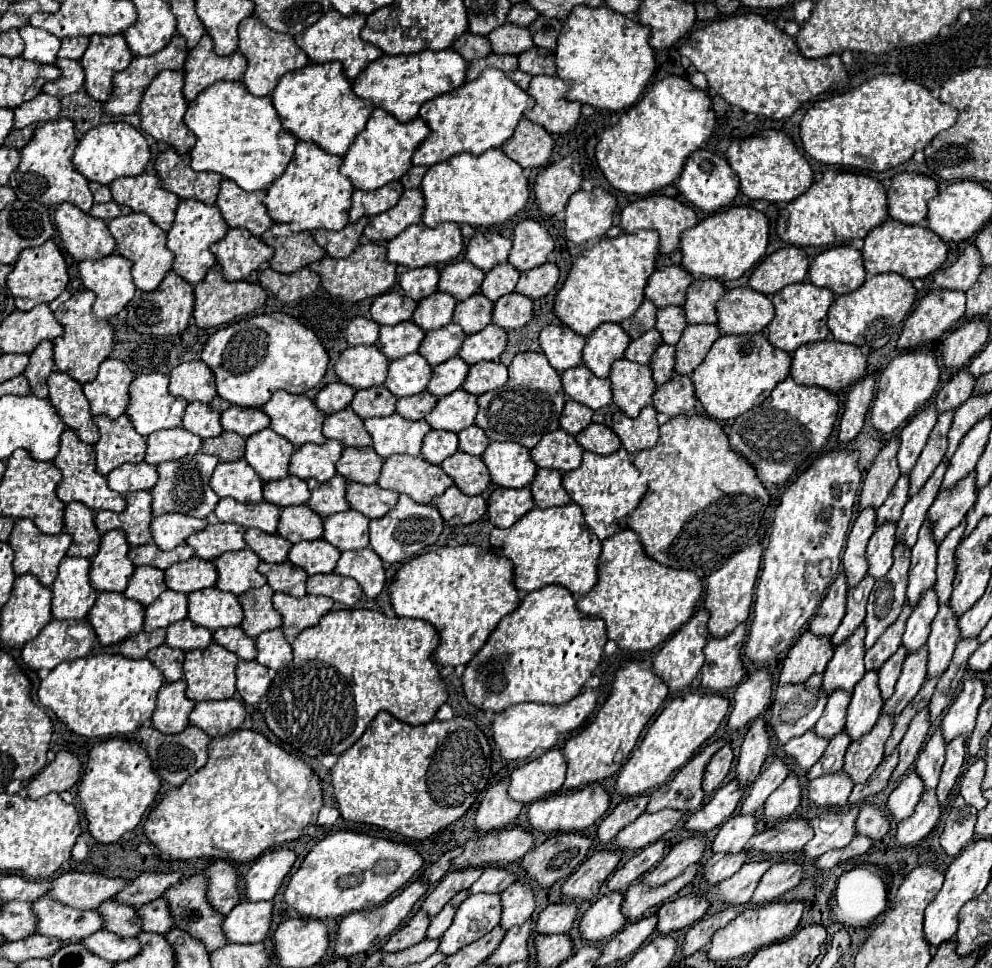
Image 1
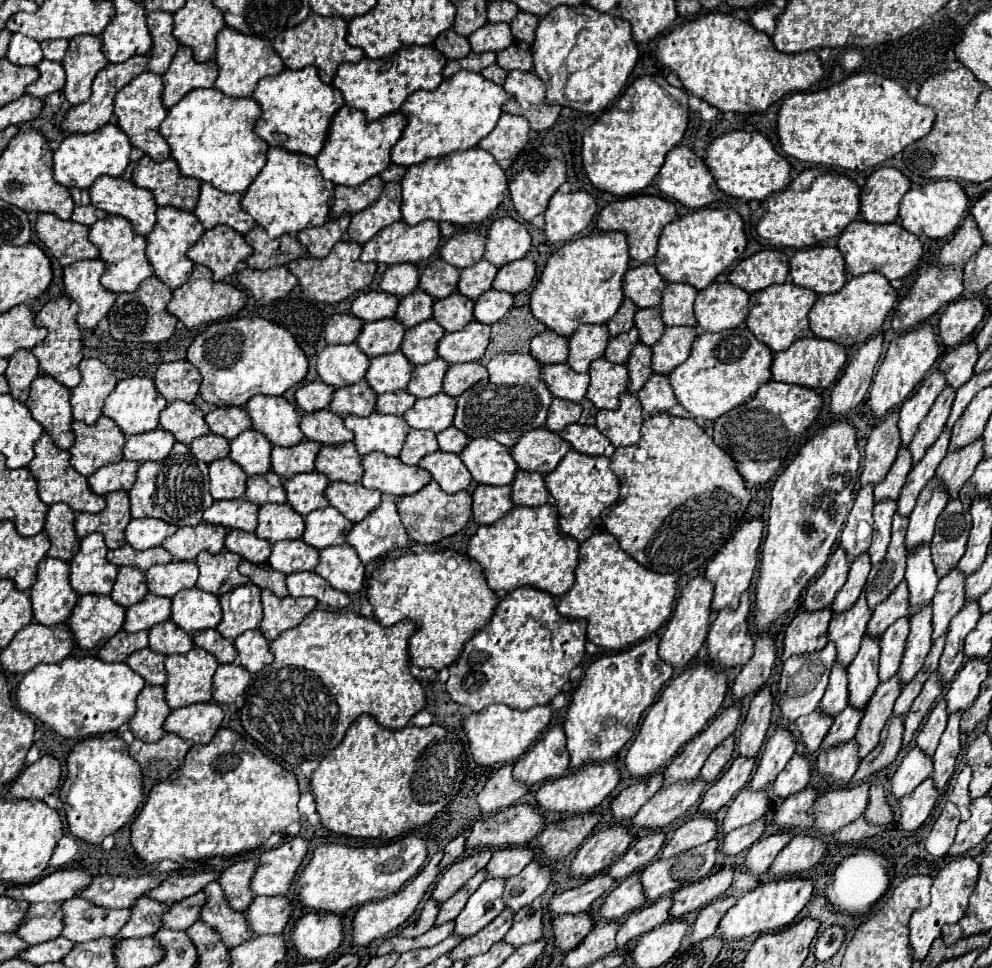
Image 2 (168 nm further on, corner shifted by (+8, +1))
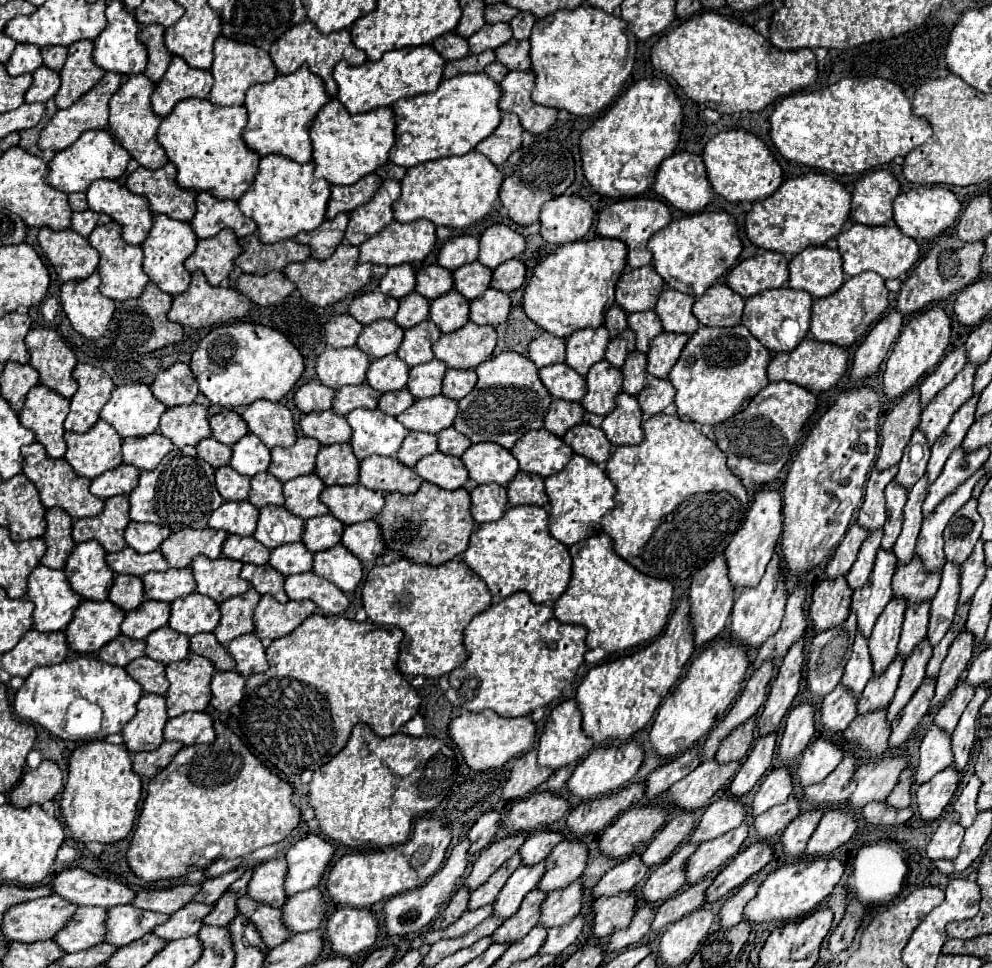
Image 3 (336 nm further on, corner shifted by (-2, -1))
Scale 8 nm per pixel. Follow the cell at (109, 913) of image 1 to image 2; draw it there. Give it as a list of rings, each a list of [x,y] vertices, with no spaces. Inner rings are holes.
[[[139,898],[131,910],[131,920],[121,928],[121,938],[155,936],[157,930],[161,930],[161,918],[165,910],[169,910],[169,904],[151,898]]]

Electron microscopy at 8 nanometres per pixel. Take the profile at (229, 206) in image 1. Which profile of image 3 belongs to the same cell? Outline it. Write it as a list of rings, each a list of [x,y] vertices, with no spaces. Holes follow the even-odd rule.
[[[211,192],[197,194],[197,214],[191,220],[197,238],[211,238],[223,228],[231,228],[239,238],[257,230],[255,220],[247,218],[235,200],[215,200]]]

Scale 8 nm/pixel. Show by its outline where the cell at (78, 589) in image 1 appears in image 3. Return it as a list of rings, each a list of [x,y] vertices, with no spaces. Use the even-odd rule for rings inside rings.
[[[37,566],[29,576],[27,598],[35,604],[33,628],[43,632],[65,630],[73,612],[81,604],[81,596],[67,584],[63,570]]]

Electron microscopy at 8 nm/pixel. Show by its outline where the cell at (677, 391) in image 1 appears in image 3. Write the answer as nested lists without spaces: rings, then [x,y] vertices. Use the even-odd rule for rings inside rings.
[[[649,378],[643,392],[637,394],[637,400],[639,400],[645,414],[655,416],[675,400],[675,388],[673,388],[673,384],[669,380]]]

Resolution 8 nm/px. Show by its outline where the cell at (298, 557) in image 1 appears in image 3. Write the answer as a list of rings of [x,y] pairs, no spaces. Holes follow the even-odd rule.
[[[303,542],[293,544],[281,544],[279,548],[271,550],[269,564],[281,572],[283,576],[291,574],[303,574],[313,570],[313,554],[305,548]]]

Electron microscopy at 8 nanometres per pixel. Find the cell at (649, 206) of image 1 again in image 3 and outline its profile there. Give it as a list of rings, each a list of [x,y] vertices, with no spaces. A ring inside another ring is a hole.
[[[627,198],[627,200],[619,200],[611,206],[607,206],[597,220],[597,234],[607,236],[607,238],[617,238],[623,240],[629,248],[629,260],[627,264],[631,268],[641,268],[651,264],[653,256],[651,252],[647,252],[647,240],[663,230],[667,224],[671,222],[671,210],[665,202],[661,200],[651,200],[651,198]]]

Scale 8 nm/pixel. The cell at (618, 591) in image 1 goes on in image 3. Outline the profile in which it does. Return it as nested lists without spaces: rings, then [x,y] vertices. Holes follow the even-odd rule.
[[[601,532],[569,548],[573,556],[573,576],[567,592],[555,602],[559,622],[581,624],[589,630],[587,646],[607,652],[621,652],[655,640],[673,610],[673,586],[667,580],[641,574],[615,554],[613,540]]]

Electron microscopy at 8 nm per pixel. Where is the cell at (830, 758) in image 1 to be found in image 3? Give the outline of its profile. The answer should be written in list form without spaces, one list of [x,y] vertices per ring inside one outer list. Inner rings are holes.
[[[897,656],[891,664],[891,668],[887,668],[885,676],[873,676],[863,694],[861,694],[861,700],[857,704],[857,714],[859,716],[865,716],[869,712],[875,712],[875,710],[883,710],[889,706],[893,694],[895,694],[895,688],[897,688],[897,682],[901,678],[901,668],[903,668],[903,658]]]

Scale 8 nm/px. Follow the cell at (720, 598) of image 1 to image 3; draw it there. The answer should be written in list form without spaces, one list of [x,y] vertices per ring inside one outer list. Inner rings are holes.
[[[757,492],[755,502],[749,510],[749,516],[743,524],[743,528],[733,536],[731,544],[727,546],[725,558],[727,558],[727,568],[729,568],[729,580],[735,590],[739,588],[753,588],[759,584],[759,580],[765,574],[765,566],[769,564],[777,540],[781,536],[783,528],[783,516],[781,516],[781,496],[779,492]]]

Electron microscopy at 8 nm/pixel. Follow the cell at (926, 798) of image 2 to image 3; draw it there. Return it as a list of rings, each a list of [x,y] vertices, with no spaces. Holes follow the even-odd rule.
[[[951,768],[935,774],[929,782],[917,788],[917,808],[923,820],[935,820],[941,816],[943,808],[951,802],[959,786],[959,772]]]

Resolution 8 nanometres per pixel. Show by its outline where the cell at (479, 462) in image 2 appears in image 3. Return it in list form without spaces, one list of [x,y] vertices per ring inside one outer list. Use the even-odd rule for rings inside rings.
[[[495,442],[471,444],[461,460],[469,470],[469,478],[477,484],[495,482],[507,486],[519,472],[515,456]]]

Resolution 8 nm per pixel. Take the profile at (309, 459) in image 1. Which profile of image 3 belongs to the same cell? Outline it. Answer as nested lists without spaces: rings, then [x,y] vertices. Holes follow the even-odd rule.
[[[307,436],[297,438],[295,446],[291,448],[273,448],[271,464],[267,472],[271,472],[283,484],[297,476],[311,474],[315,470],[315,458],[319,448],[321,448],[319,440],[307,438]]]

